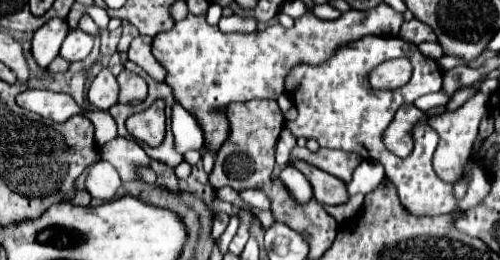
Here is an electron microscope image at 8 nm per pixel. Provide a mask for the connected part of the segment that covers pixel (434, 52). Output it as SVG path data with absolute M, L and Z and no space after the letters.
M431 41L431 43L421 43L419 45L419 51L425 55L425 57L431 57L431 59L441 59L443 51L441 51L441 45L437 41Z

